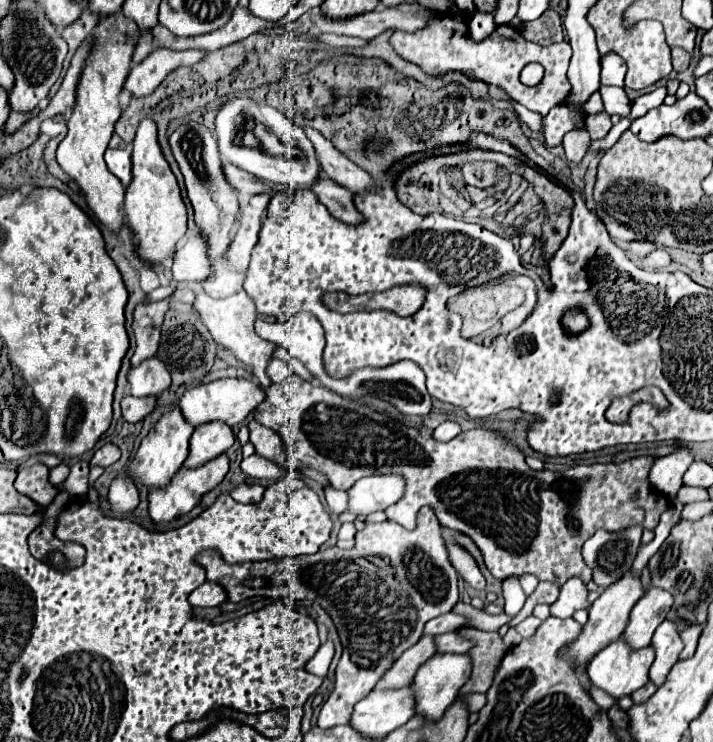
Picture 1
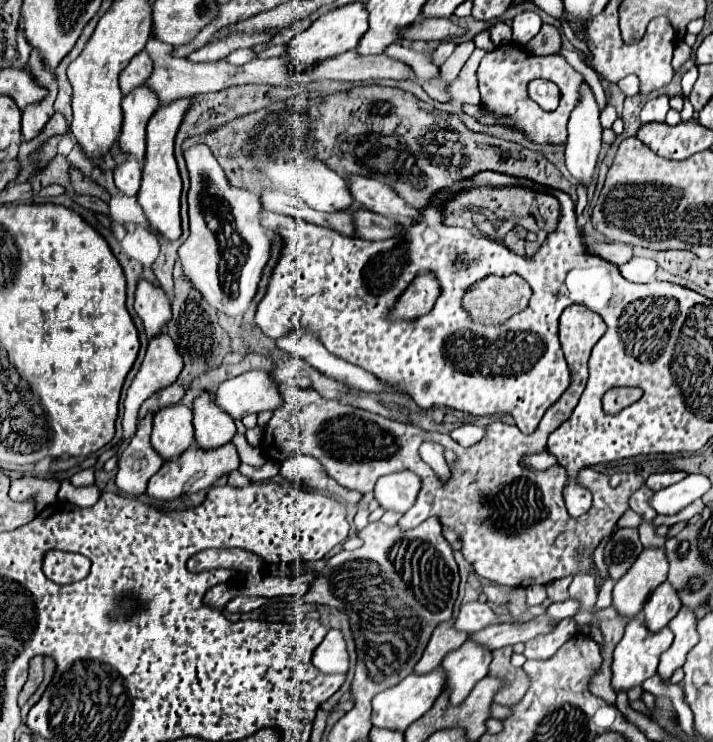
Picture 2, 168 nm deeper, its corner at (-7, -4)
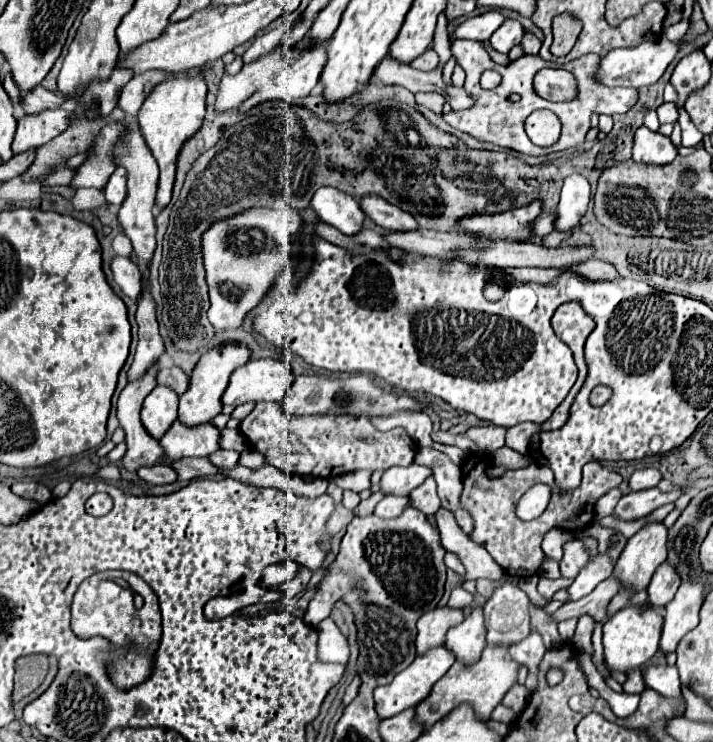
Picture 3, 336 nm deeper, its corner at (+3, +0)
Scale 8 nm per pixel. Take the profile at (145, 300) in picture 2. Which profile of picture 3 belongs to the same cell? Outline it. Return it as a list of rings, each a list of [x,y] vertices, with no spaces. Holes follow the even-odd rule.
[[[115,255],[111,259],[111,271],[113,271],[115,283],[123,289],[123,293],[127,297],[131,297],[133,301],[137,301],[137,297],[143,291],[143,275],[141,275],[139,267],[131,261],[131,257]]]

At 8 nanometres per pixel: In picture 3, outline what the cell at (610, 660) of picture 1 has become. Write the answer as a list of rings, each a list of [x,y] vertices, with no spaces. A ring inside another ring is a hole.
[[[627,605],[619,609],[605,625],[603,625],[603,647],[605,661],[617,671],[629,671],[645,665],[659,649],[659,637],[663,627],[663,609],[655,609],[649,605],[635,607]]]

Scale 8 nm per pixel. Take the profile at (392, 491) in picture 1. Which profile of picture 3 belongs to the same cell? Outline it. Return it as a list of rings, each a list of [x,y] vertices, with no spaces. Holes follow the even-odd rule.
[[[411,463],[409,467],[389,467],[381,477],[381,491],[385,495],[409,495],[431,475],[433,471],[429,467],[417,463]]]

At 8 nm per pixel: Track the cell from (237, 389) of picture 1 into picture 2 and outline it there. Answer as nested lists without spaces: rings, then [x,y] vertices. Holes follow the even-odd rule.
[[[257,369],[223,381],[219,387],[211,389],[211,393],[215,403],[233,419],[243,419],[245,415],[261,411],[275,411],[283,403],[279,385],[275,385],[267,371]]]

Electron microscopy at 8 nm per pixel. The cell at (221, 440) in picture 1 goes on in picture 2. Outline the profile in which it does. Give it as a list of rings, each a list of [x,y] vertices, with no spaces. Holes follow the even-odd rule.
[[[205,391],[199,399],[195,399],[193,427],[195,427],[195,443],[203,451],[211,451],[229,443],[237,433],[235,421],[215,405],[209,391]]]

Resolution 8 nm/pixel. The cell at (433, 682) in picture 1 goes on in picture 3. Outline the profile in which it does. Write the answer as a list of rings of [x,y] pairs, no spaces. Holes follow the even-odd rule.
[[[475,607],[471,615],[467,615],[459,625],[451,627],[445,641],[445,647],[449,647],[455,653],[457,661],[465,665],[477,663],[485,645],[487,643],[485,643],[483,607]]]

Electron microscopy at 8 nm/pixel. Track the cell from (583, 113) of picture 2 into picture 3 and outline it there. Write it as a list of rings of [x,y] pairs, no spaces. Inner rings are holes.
[[[569,175],[565,179],[561,201],[557,205],[555,229],[561,233],[571,233],[579,227],[581,217],[585,215],[589,205],[589,181],[583,175]]]

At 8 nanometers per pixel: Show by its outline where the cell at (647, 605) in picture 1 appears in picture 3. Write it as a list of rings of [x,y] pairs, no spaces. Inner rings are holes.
[[[667,561],[661,563],[657,567],[657,571],[653,573],[653,579],[651,579],[649,587],[647,587],[649,605],[657,607],[657,609],[663,609],[669,603],[669,599],[675,597],[679,585],[681,585],[681,577],[673,569],[673,565],[667,563]]]

